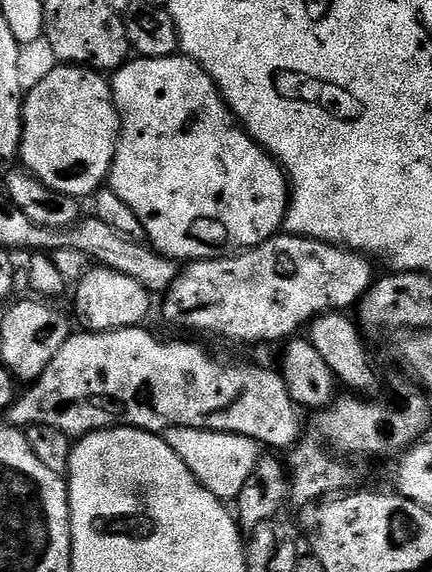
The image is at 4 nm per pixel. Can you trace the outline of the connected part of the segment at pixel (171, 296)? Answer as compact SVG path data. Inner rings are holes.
M279 234L237 254L187 263L161 297L162 316L178 328L211 332L238 344L266 344L269 340L286 342L323 313L353 309L376 279L376 271L370 264L373 264L371 257L337 244L325 244L307 236Z

